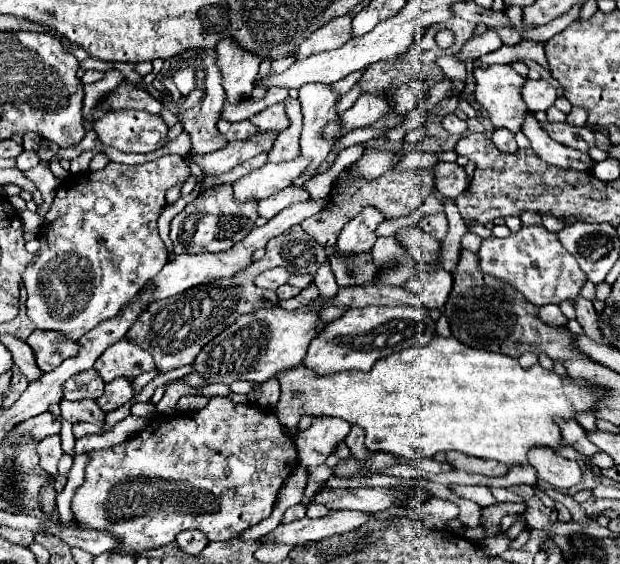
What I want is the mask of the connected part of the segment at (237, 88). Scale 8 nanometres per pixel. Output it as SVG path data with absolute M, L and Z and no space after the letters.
M222 38L216 46L216 54L218 68L222 70L222 86L226 90L226 100L242 102L244 98L250 98L262 58L242 50L232 38Z

